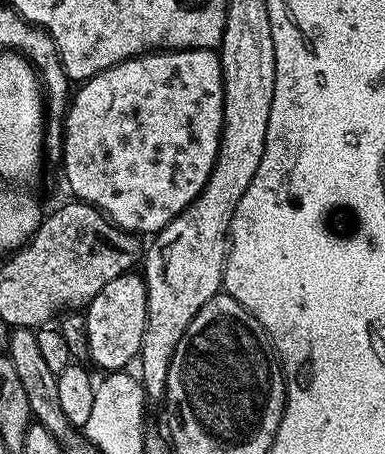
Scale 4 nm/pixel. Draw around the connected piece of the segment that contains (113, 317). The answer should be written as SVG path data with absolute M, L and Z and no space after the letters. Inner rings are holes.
M133 270L124 272L119 278L111 278L111 282L107 282L107 286L103 286L99 294L95 294L83 315L87 326L89 360L105 372L126 369L131 360L138 359L147 322L147 290L144 279Z

